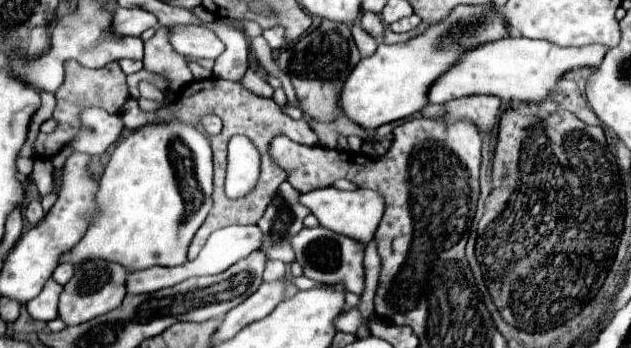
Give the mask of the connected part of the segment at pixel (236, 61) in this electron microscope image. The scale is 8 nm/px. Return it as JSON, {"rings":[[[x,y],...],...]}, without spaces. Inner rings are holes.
{"rings":[[[211,23],[207,27],[213,29],[219,35],[219,39],[225,43],[225,51],[215,59],[213,75],[231,79],[231,81],[239,81],[249,67],[247,41],[245,41],[243,33],[223,27],[223,25],[215,25],[215,23]]]}

